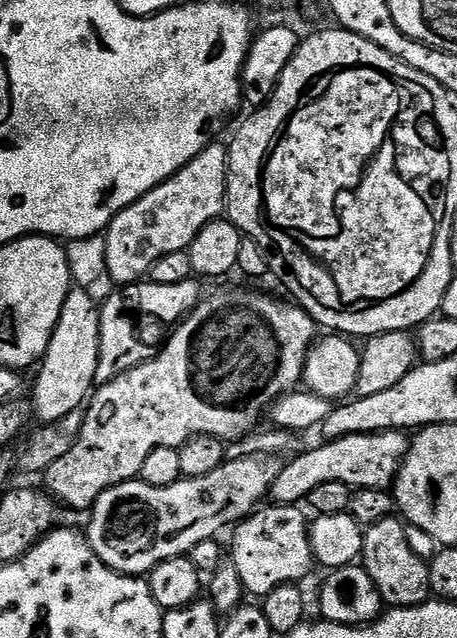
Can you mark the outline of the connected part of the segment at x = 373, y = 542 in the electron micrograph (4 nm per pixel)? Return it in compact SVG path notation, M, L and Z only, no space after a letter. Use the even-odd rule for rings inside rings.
M391 514L362 533L361 567L376 582L383 605L390 608L411 608L421 606L431 599L430 566L416 556L405 538L406 524L397 515Z

